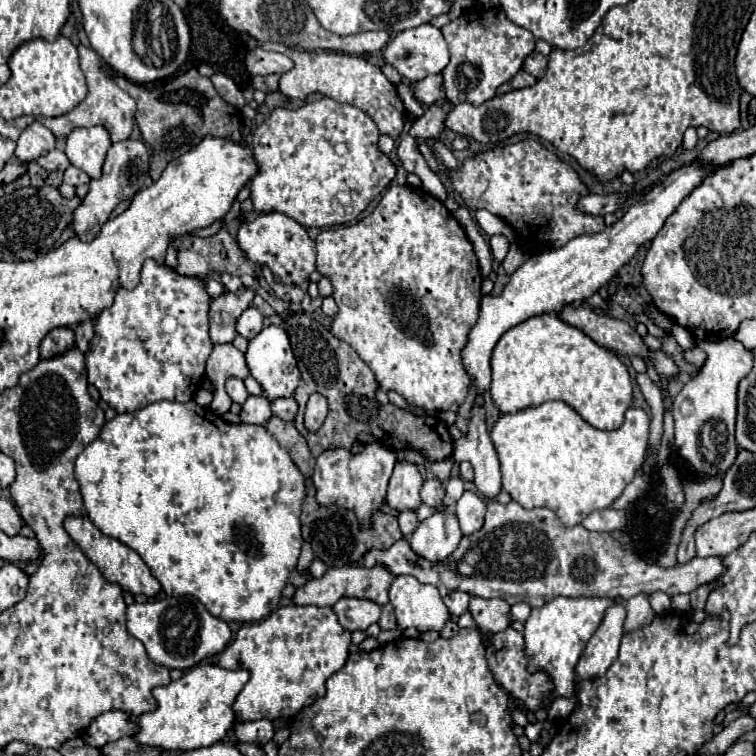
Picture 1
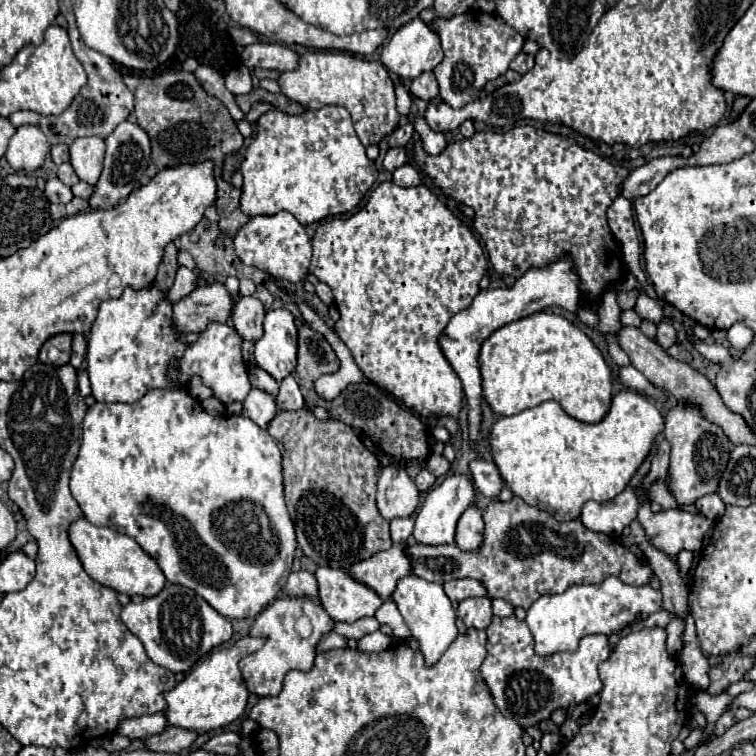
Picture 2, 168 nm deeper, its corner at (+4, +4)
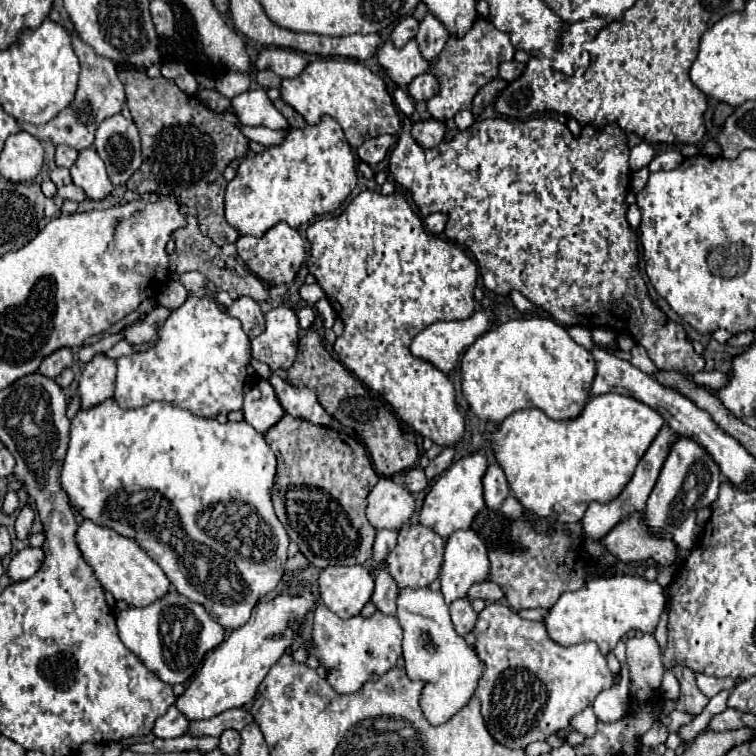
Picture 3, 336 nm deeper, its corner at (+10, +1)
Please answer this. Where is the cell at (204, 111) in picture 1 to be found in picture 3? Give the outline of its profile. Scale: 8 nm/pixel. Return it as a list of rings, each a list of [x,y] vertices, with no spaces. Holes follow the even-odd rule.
[[[140,69],[120,71],[120,81],[126,89],[128,109],[142,139],[142,165],[138,181],[128,181],[136,193],[156,193],[176,197],[180,205],[194,207],[202,235],[216,245],[234,243],[240,235],[224,219],[224,169],[234,159],[248,153],[248,137],[240,131],[240,121],[234,113],[214,113],[196,97],[178,89],[170,79],[150,79]]]

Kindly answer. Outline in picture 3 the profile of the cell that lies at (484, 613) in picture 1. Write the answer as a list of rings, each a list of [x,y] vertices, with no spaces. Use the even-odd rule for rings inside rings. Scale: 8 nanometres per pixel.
[[[456,599],[450,605],[450,617],[452,617],[454,631],[458,635],[466,635],[466,633],[470,633],[474,629],[478,613],[472,609],[472,605],[470,605],[468,599]]]

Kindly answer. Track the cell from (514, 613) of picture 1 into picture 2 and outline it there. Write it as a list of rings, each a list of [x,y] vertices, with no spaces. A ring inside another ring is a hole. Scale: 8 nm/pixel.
[[[502,598],[492,602],[492,610],[494,610],[494,616],[512,616],[514,614],[514,606],[510,602],[504,602]]]

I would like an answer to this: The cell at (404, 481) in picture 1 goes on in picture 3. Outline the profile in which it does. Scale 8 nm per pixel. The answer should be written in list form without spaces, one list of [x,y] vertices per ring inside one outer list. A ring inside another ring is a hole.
[[[382,477],[368,495],[366,517],[374,529],[398,531],[414,513],[414,497],[402,485]]]

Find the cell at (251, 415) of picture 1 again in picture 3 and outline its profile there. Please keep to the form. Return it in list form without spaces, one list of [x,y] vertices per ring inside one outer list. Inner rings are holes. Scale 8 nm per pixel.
[[[262,379],[254,389],[248,391],[242,411],[244,419],[260,433],[266,433],[270,427],[274,427],[286,413],[268,379]]]

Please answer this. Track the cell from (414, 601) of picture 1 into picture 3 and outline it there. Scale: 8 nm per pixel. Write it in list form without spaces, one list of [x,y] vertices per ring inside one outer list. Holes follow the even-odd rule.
[[[402,589],[398,595],[400,627],[404,629],[402,649],[406,661],[406,675],[414,681],[426,681],[420,693],[420,709],[430,725],[446,723],[458,713],[474,695],[476,685],[484,673],[478,653],[460,637],[450,621],[448,605],[440,591],[430,589]]]

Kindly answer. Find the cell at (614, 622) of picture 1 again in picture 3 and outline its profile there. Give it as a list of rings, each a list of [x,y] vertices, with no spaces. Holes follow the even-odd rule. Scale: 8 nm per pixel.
[[[488,603],[478,613],[474,635],[476,635],[476,653],[486,663],[486,671],[476,687],[476,697],[482,703],[482,717],[494,741],[510,749],[526,749],[526,745],[534,741],[546,741],[546,737],[566,729],[574,715],[590,707],[596,695],[602,689],[610,689],[614,683],[606,659],[596,643],[588,641],[570,647],[554,645],[554,641],[546,637],[546,625],[542,625],[542,621],[522,619],[508,605]]]

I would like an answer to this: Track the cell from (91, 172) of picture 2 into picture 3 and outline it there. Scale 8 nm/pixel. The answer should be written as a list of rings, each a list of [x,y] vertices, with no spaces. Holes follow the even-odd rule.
[[[80,151],[76,163],[70,167],[70,173],[74,185],[78,185],[90,201],[102,201],[112,195],[114,185],[106,173],[104,161],[98,157],[96,151]]]

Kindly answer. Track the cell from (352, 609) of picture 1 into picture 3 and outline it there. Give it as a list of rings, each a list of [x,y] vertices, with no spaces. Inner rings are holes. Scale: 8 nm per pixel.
[[[366,565],[326,567],[318,585],[320,601],[342,619],[358,615],[374,591],[374,579]]]

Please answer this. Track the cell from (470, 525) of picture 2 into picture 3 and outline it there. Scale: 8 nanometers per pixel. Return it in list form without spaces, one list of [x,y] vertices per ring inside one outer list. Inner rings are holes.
[[[458,529],[450,535],[446,541],[446,551],[444,551],[444,563],[442,563],[442,573],[440,573],[440,583],[442,583],[442,595],[446,603],[450,605],[456,599],[466,597],[470,585],[482,583],[488,579],[490,573],[490,561],[488,561],[488,549],[478,537],[476,531],[472,529]]]

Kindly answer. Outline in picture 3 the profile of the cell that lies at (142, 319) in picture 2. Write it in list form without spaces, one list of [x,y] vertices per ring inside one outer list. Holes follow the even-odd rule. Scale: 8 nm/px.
[[[96,355],[80,377],[78,397],[80,409],[90,409],[90,405],[100,405],[114,395],[114,373],[116,363],[104,355]]]

